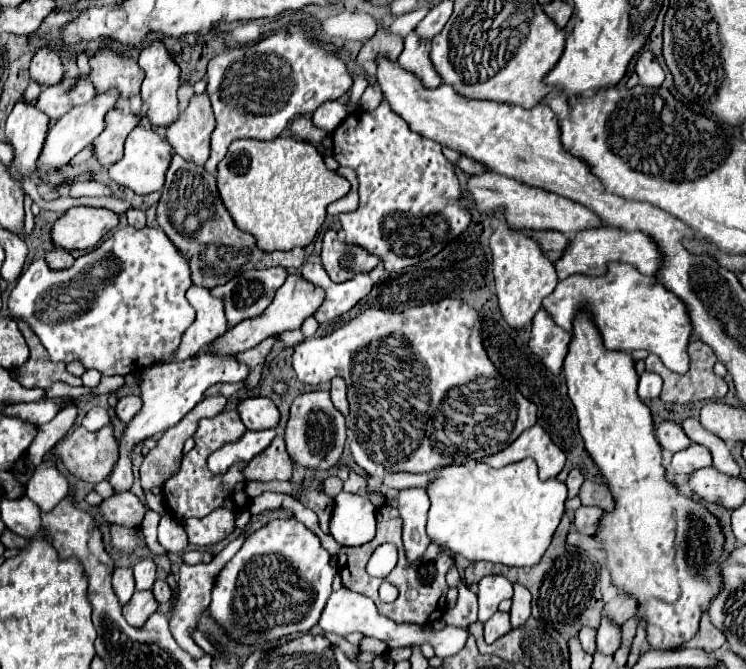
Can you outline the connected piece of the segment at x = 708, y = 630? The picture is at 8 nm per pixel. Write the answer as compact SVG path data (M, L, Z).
M704 611L702 613L702 619L700 619L700 629L696 633L696 637L692 637L688 643L684 643L682 647L694 647L694 649L704 649L704 651L716 651L718 647L722 647L726 643L726 637L724 633L720 633L720 629L716 629L712 623L710 623L710 617L708 613Z

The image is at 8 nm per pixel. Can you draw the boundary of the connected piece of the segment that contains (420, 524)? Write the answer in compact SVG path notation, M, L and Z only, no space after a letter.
M402 489L398 493L398 511L404 519L404 549L410 561L416 561L428 547L426 513L430 509L426 489Z

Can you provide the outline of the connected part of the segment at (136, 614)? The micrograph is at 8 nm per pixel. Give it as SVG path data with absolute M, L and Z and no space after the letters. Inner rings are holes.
M136 591L134 597L124 605L122 613L130 625L140 627L148 621L148 617L156 609L158 609L158 601L154 601L154 595L150 591Z

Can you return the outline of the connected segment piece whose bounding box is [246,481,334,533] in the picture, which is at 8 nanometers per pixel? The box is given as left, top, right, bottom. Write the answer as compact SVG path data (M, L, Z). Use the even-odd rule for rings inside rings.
M252 481L246 485L246 493L250 499L262 495L264 491L280 491L280 493L288 493L294 499L298 499L304 507L312 509L318 519L320 519L320 527L324 533L328 533L328 523L332 517L332 509L334 509L334 499L328 497L322 489L320 481L302 481L300 485L294 483L280 483L280 481L272 481L272 483L260 483L260 481Z

